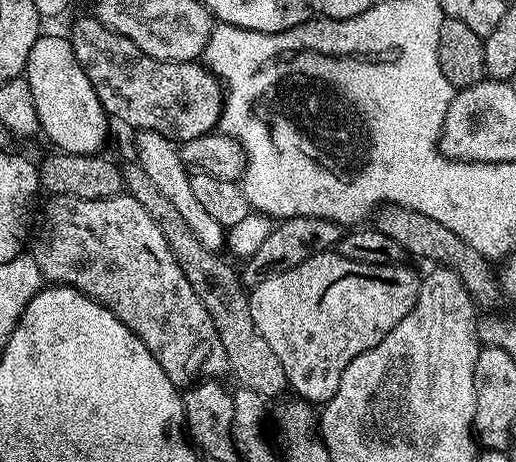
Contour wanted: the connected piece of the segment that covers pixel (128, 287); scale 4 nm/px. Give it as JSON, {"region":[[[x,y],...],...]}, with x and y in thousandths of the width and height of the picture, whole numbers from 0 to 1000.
{"region":[[[250,420],[215,424],[203,433],[169,433],[167,429],[143,429],[141,424],[101,424],[95,435],[93,452],[85,459],[85,496],[72,511],[68,504],[66,517],[58,528],[58,561],[70,569],[72,591],[83,604],[85,597],[93,604],[87,608],[95,617],[149,623],[161,641],[172,641],[176,649],[190,654],[200,667],[209,667],[279,742],[283,758],[291,758],[291,766],[298,766],[306,792],[314,792],[314,801],[322,801],[322,818],[329,818],[329,827],[337,827],[343,840],[351,844],[362,842],[390,823],[415,823],[432,816],[432,805],[436,810],[444,803],[438,762],[432,758],[428,734],[422,732],[422,721],[415,710],[415,699],[409,695],[407,680],[401,677],[384,639],[378,636],[376,621],[368,619],[368,610],[360,606],[360,593],[353,589],[353,578],[347,576],[337,550],[331,548],[331,537],[324,530],[320,509],[314,506],[304,483],[298,481],[297,472],[291,472],[291,465],[285,463],[281,448],[271,437]]]}

